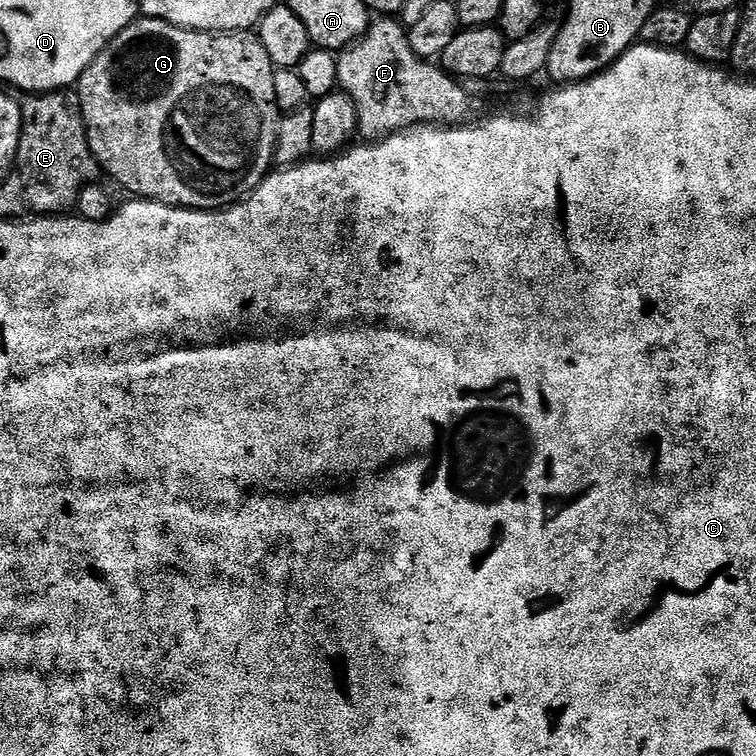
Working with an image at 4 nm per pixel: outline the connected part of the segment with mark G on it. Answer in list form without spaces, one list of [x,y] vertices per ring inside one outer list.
[[[141,15],[139,18],[133,20],[132,23],[127,24],[125,28],[98,53],[94,58],[94,62],[90,62],[90,66],[81,74],[78,81],[78,95],[80,105],[82,106],[84,121],[86,122],[86,130],[88,131],[90,150],[95,154],[101,169],[103,169],[105,173],[109,172],[126,191],[132,192],[128,194],[131,194],[133,197],[143,198],[145,200],[157,200],[159,204],[169,204],[175,208],[207,208],[209,210],[215,210],[217,208],[228,208],[232,204],[239,204],[241,200],[251,196],[252,191],[264,181],[265,176],[269,175],[270,169],[273,167],[276,159],[276,143],[278,142],[278,130],[280,129],[280,121],[282,119],[282,113],[274,92],[274,74],[276,73],[276,69],[277,67],[273,64],[270,54],[266,52],[266,46],[260,41],[259,35],[253,34],[251,31],[221,32],[219,34],[215,32],[199,32],[193,28],[179,28],[170,22],[159,20],[153,16]]]

